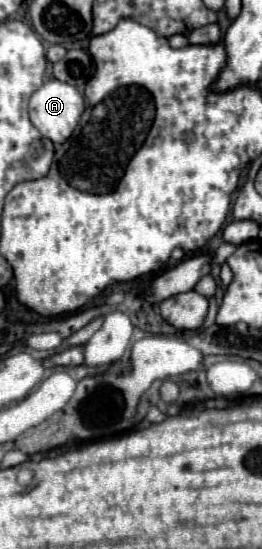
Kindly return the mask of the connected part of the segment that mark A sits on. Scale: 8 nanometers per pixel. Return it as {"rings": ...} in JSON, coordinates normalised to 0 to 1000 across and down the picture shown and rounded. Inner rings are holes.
{"rings":[[[179,146],[111,186],[111,211],[134,233],[202,259],[248,259],[309,219],[324,182],[302,164],[225,146]]]}

